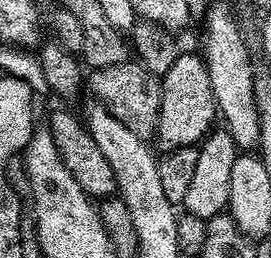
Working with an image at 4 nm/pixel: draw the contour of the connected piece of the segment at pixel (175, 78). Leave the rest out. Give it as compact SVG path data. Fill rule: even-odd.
M183 51L160 79L162 98L156 140L166 150L197 145L215 127L214 116L216 120L219 115L218 103L212 94L212 78L208 78L205 60L197 51Z

